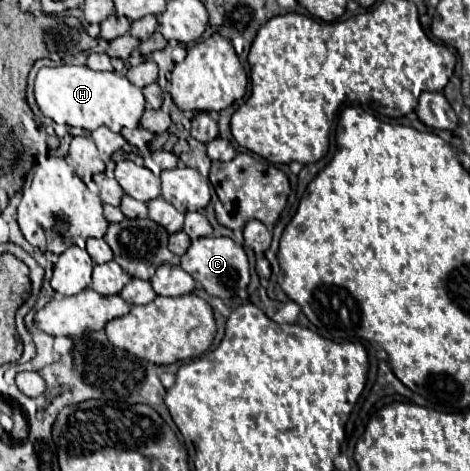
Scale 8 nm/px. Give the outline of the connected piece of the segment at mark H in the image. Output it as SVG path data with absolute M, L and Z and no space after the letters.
M111 58L112 71L92 71L88 67L60 65L60 67L42 67L36 75L34 95L40 111L54 119L56 123L80 127L94 131L100 125L118 133L128 127L134 129L140 123L144 113L144 95L140 87L132 85L126 79L127 68L120 58Z

